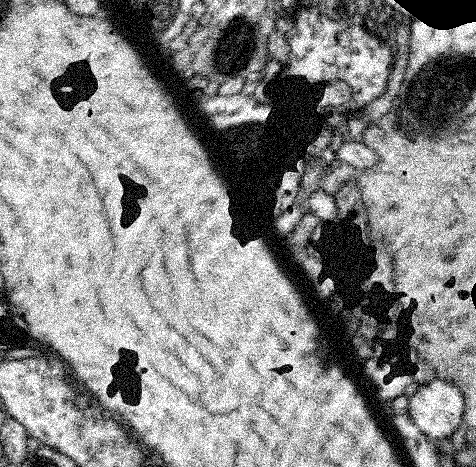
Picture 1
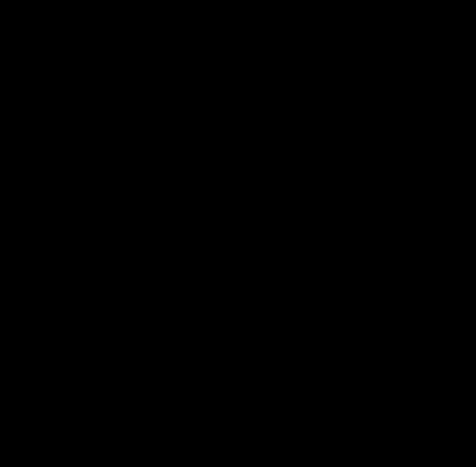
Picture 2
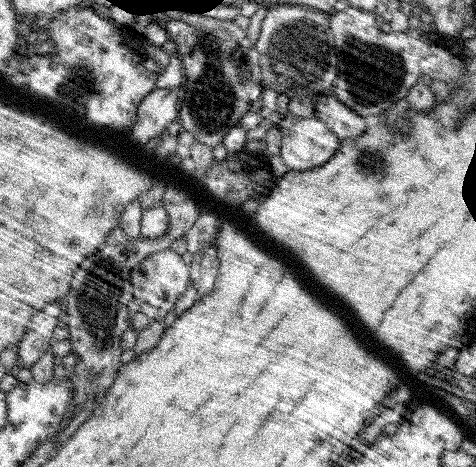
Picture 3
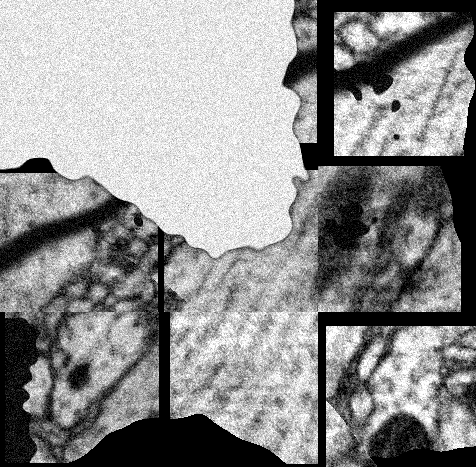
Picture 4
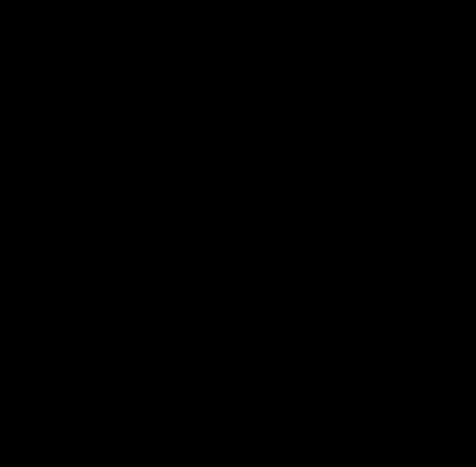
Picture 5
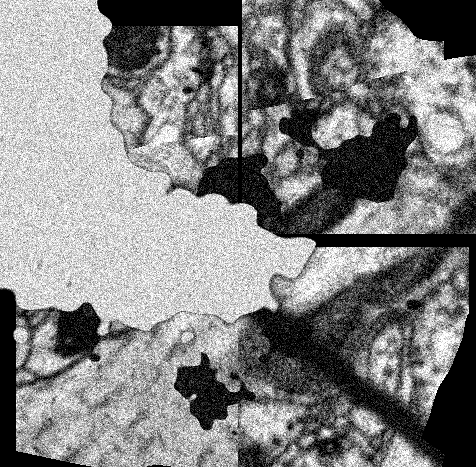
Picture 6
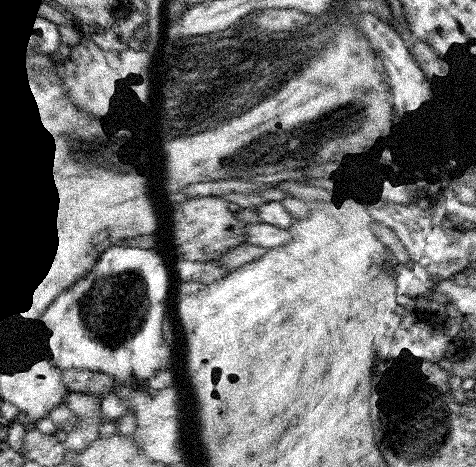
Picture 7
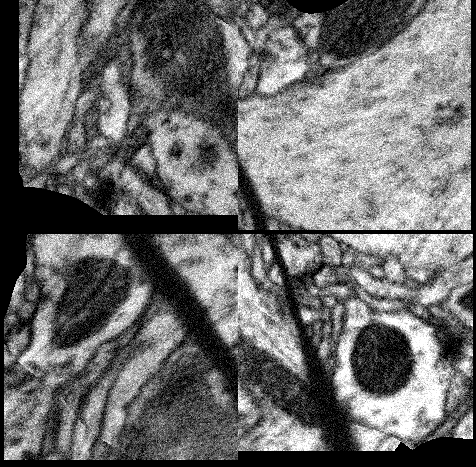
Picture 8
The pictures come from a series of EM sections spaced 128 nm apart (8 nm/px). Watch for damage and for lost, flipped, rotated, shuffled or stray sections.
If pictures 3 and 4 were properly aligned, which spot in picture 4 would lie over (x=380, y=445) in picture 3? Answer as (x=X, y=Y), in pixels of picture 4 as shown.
(x=395, y=347)

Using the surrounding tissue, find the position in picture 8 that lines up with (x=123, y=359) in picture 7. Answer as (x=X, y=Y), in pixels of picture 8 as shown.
(x=428, y=348)

